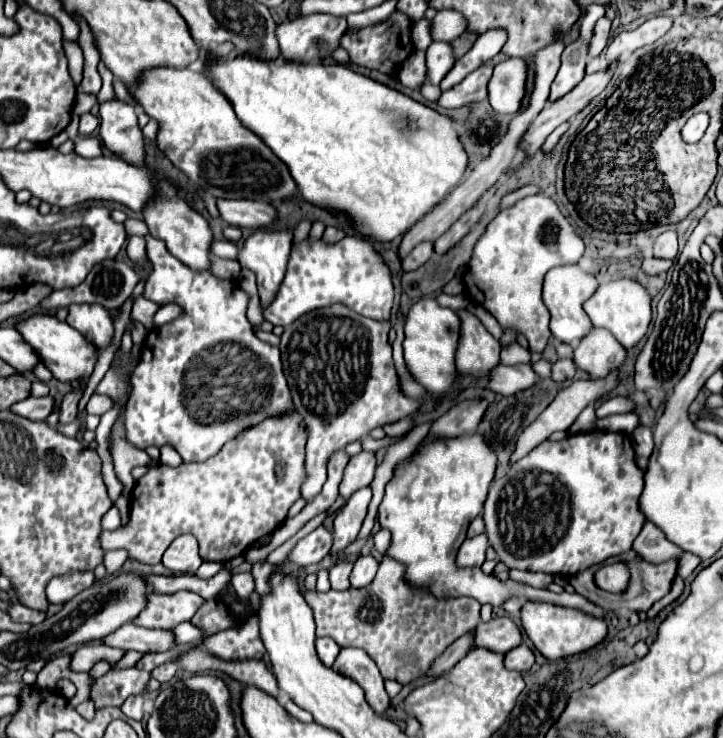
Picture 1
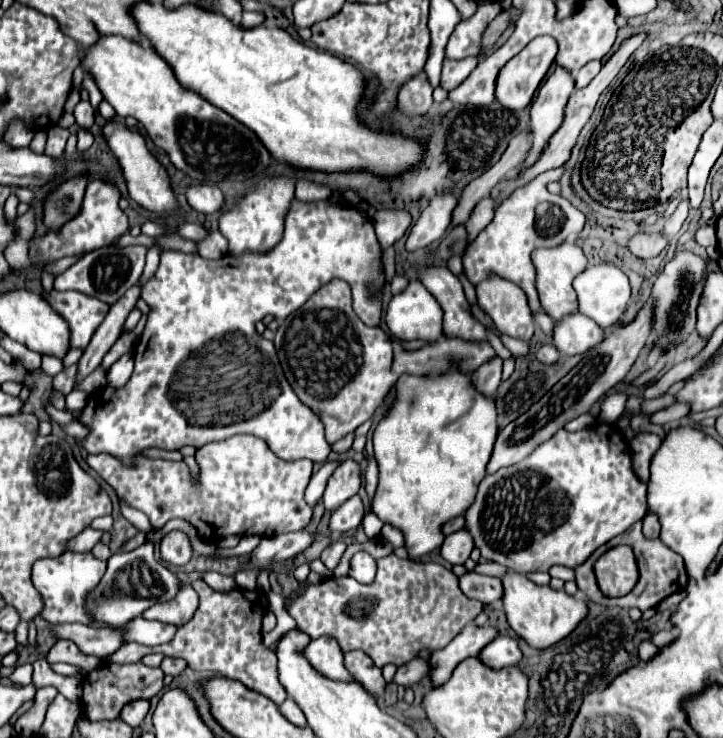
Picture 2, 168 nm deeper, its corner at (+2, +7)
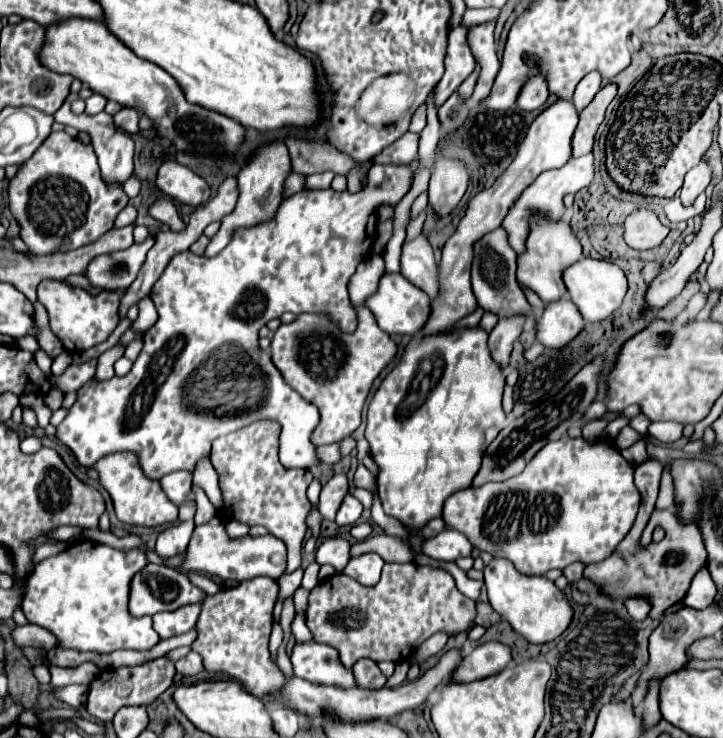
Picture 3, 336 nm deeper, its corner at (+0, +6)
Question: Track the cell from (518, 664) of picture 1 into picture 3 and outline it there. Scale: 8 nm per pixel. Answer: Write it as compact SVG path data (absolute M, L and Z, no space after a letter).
M485 642L465 654L463 662L453 672L451 680L455 682L471 682L477 678L485 678L501 672L513 660L511 648L501 642Z

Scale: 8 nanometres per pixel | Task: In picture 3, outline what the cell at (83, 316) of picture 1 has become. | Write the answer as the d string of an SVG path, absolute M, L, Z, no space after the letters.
M45 280L37 288L37 296L39 296L39 302L49 312L51 332L63 342L65 350L69 350L69 352L83 352L95 344L105 342L119 322L117 308L119 308L121 296L117 292L91 294L83 288L73 288L59 280Z

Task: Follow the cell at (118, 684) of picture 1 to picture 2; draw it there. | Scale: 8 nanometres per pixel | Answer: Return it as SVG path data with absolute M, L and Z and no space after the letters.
M105 663L99 669L87 673L85 689L81 697L83 713L89 721L103 721L103 719L117 719L123 705L137 701L137 699L151 699L163 689L165 673L161 669L147 667L143 663L135 665L119 665L119 663Z

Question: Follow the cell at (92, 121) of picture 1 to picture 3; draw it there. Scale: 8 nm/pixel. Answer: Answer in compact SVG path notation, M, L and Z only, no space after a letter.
M93 94L91 98L85 100L85 114L93 116L93 114L99 114L103 108L105 108L105 98L101 98L101 94Z

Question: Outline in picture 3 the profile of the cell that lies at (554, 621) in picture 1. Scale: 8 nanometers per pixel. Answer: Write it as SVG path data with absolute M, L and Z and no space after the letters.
M493 558L485 566L485 588L491 606L503 616L515 632L519 632L531 644L545 644L559 638L573 620L573 606L567 594L555 588L545 576L525 576L515 570L505 558Z

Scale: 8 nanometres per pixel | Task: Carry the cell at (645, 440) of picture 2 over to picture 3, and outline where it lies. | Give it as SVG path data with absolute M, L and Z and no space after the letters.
M655 458L645 460L643 464L635 466L635 486L641 492L641 508L637 514L637 520L625 540L619 542L619 546L613 550L613 554L599 564L589 564L585 566L583 578L593 582L601 594L611 594L611 598L641 598L645 596L651 604L651 618L661 618L663 612L683 600L683 596L689 590L691 578L695 572L705 564L707 552L703 546L701 530L697 526L689 526L687 532L681 532L681 548L659 548L663 546L661 542L651 542L647 548L639 548L639 536L643 528L647 526L653 510L655 510L655 500L659 494L659 484L661 484L661 472L663 464Z

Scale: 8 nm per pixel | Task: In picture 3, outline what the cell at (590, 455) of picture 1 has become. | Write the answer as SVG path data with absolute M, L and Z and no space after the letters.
M563 436L543 446L519 476L455 492L443 506L443 518L449 528L465 534L477 550L513 562L521 574L543 576L553 568L563 570L573 562L587 566L605 560L633 526L639 504L641 494L633 484L633 464L621 456L613 442L587 442L583 438Z

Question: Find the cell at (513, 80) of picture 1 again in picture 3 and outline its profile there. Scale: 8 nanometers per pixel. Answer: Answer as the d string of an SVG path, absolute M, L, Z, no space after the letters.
M533 74L533 78L525 80L525 86L521 86L521 94L517 96L517 108L521 110L535 110L539 108L549 96L549 88L545 82L545 74Z

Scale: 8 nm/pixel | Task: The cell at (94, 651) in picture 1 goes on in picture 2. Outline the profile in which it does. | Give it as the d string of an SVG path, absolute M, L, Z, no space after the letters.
M201 579L193 581L191 585L197 591L201 603L195 617L187 625L177 629L173 641L157 647L125 645L119 651L115 651L109 659L115 663L139 663L149 653L183 657L195 671L215 671L229 679L237 679L247 689L269 697L275 705L281 705L287 693L277 679L277 655L275 651L263 645L261 637L261 621L269 609L265 593L261 589L249 591L241 587L231 589L227 593L217 593Z

